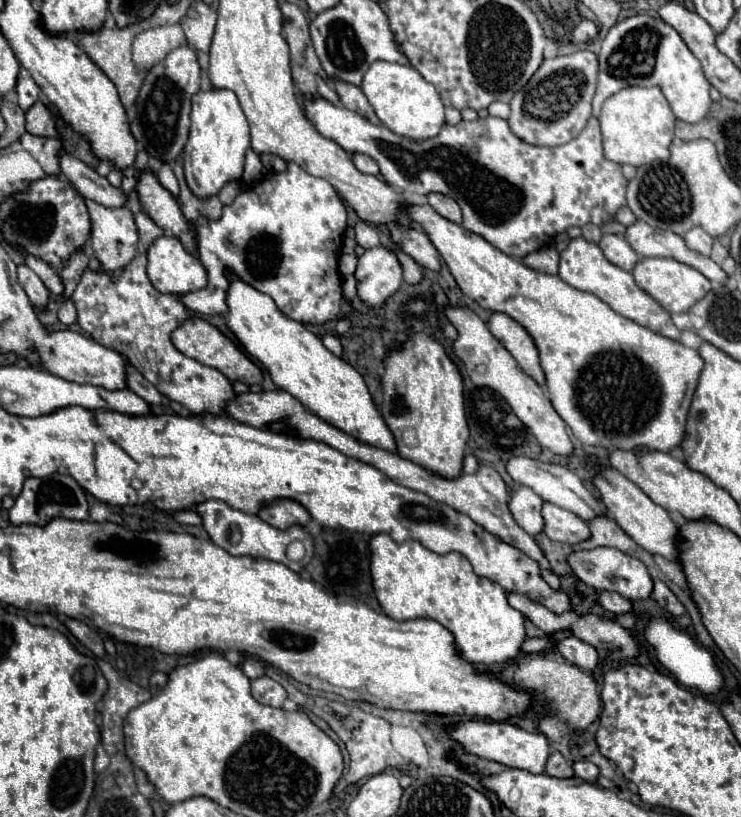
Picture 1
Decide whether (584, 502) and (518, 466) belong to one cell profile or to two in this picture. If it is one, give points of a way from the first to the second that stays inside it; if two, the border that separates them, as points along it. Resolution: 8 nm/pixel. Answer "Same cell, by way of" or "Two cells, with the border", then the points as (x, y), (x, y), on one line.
Same cell, by way of (549, 487)

